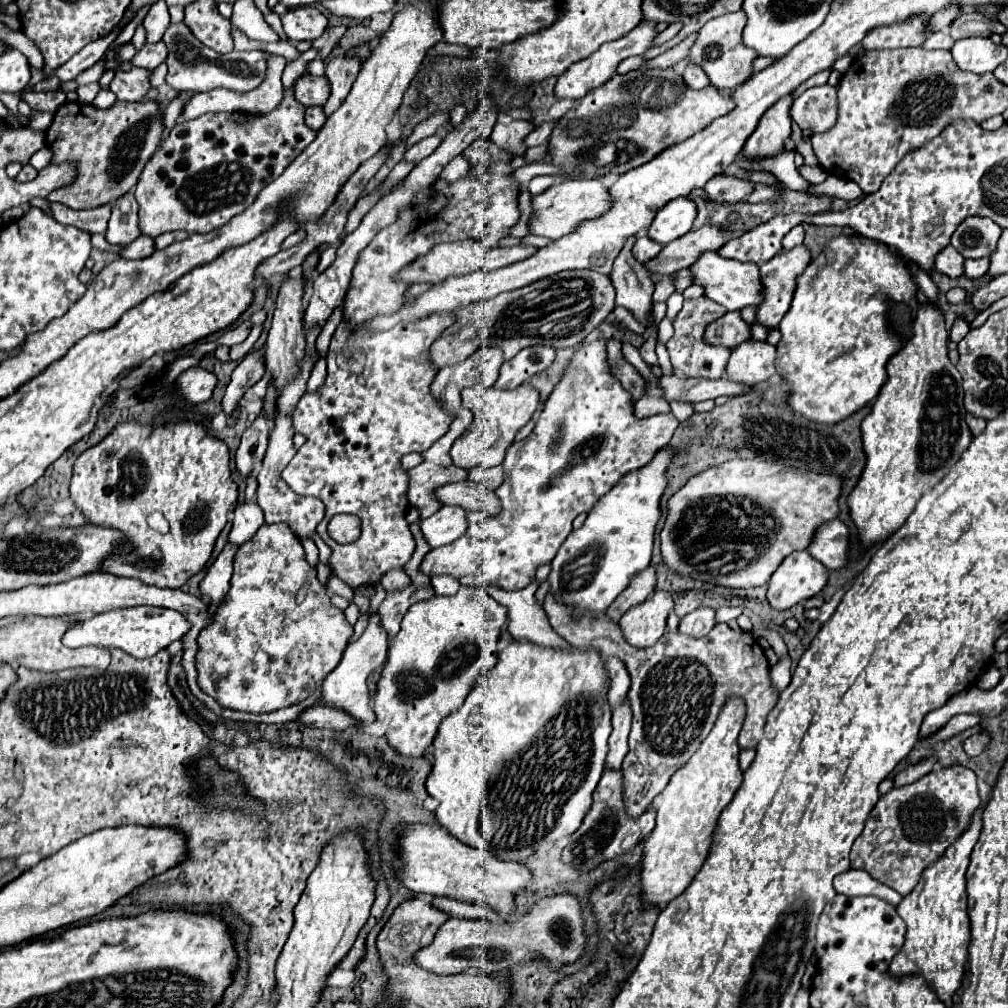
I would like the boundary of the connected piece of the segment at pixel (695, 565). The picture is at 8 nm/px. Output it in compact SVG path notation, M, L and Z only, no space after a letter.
M729 460L693 476L669 502L669 514L661 530L663 562L683 574L703 582L715 582L731 588L753 588L769 582L771 574L795 550L805 550L813 540L817 528L825 520L839 514L837 498L841 494L841 480L833 474L797 472L797 468L783 468L765 460Z

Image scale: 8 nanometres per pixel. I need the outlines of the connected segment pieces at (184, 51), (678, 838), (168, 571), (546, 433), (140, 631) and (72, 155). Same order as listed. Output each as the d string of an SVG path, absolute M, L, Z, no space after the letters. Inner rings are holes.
M169 24L169 28L163 34L163 42L167 46L167 84L175 88L177 92L183 90L195 90L195 92L207 92L213 88L229 88L235 92L249 92L257 88L265 80L267 70L267 54L263 52L229 52L229 54L217 54L215 50L207 48L203 42L199 42L193 32L183 24Z
M729 696L723 704L713 730L701 742L699 750L689 758L689 762L679 768L665 790L653 800L657 808L657 824L645 842L643 854L643 898L647 902L665 908L673 898L677 898L699 872L705 862L717 818L721 810L733 800L737 788L743 782L743 772L739 768L739 744L737 736L745 720L745 702L739 696Z
M179 420L161 428L153 428L149 424L123 422L99 444L81 452L79 458L73 462L71 500L83 510L91 524L117 528L133 544L137 544L135 554L117 558L111 556L105 562L107 572L115 576L139 578L159 588L181 588L193 574L203 570L207 560L211 558L215 540L227 524L227 516L237 506L237 484L231 480L227 444L223 440L215 440L203 424ZM155 510L163 512L171 526L167 536L159 536L159 532L153 530L145 520L147 514Z
M597 338L581 344L575 350L571 362L563 372L561 382L545 400L543 412L533 432L523 442L513 444L507 450L507 456L503 460L505 480L495 490L503 504L501 514L487 518L481 512L469 512L467 532L451 544L429 550L429 554L421 562L421 572L425 572L427 576L451 574L455 578L465 574L481 574L487 576L487 584L499 586L503 590L525 588L535 578L535 570L555 558L557 550L573 530L573 520L581 512L589 512L595 506L597 498L609 492L621 480L621 476L645 466L661 446L669 444L679 422L671 412L655 414L649 418L635 418L633 398L611 374L605 348L607 340Z
M137 606L137 608L121 608L97 614L89 620L75 624L65 636L63 644L69 648L81 646L103 646L103 648L121 648L135 658L149 658L159 650L167 648L171 642L181 640L191 630L189 620L177 612L155 606Z
M141 100L141 102L133 102L133 104L115 102L107 110L99 110L95 106L87 106L87 104L79 104L79 102L63 104L63 108L57 110L53 124L47 130L45 140L47 140L47 146L53 150L53 164L75 160L79 164L79 176L71 186L53 190L47 196L47 200L59 202L73 210L97 208L97 206L115 202L117 198L121 198L123 194L127 194L135 188L139 174L143 172L143 166L157 150L161 138L163 138L163 110L159 108L159 102L155 102L155 100Z

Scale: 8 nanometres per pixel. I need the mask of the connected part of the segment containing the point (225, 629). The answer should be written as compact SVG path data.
M263 524L249 542L239 546L231 590L225 602L217 606L213 618L213 624L199 634L199 688L225 708L253 714L287 708L313 696L325 676L337 666L353 636L353 626L329 602L327 588L317 580L317 572L307 562L299 538L287 524Z

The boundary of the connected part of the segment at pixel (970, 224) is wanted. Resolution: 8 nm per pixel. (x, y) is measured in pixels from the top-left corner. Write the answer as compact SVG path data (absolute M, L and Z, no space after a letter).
M971 216L955 230L951 244L965 258L985 258L997 248L999 236L1001 228L993 220Z

